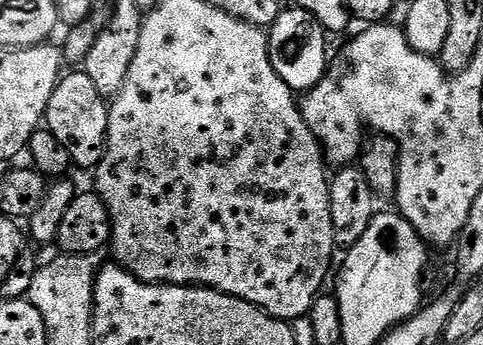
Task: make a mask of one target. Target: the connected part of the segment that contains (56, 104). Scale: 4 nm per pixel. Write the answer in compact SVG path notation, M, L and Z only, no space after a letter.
M83 72L65 73L50 96L48 111L44 114L46 128L58 136L59 142L70 152L73 167L95 171L104 159L104 150L108 147L108 112L109 103L98 92L94 80Z

